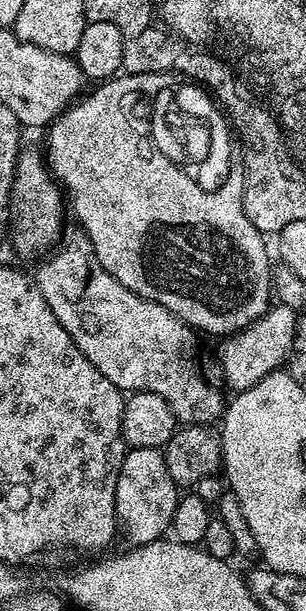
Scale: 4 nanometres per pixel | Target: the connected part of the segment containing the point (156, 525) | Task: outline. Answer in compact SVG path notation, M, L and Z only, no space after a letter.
M130 448L121 461L121 473L117 477L117 497L115 498L115 525L120 536L128 539L128 544L138 545L152 543L164 538L171 530L173 509L177 509L177 501L181 494L173 477L169 477L169 469L165 465L165 457L160 448L137 449Z

